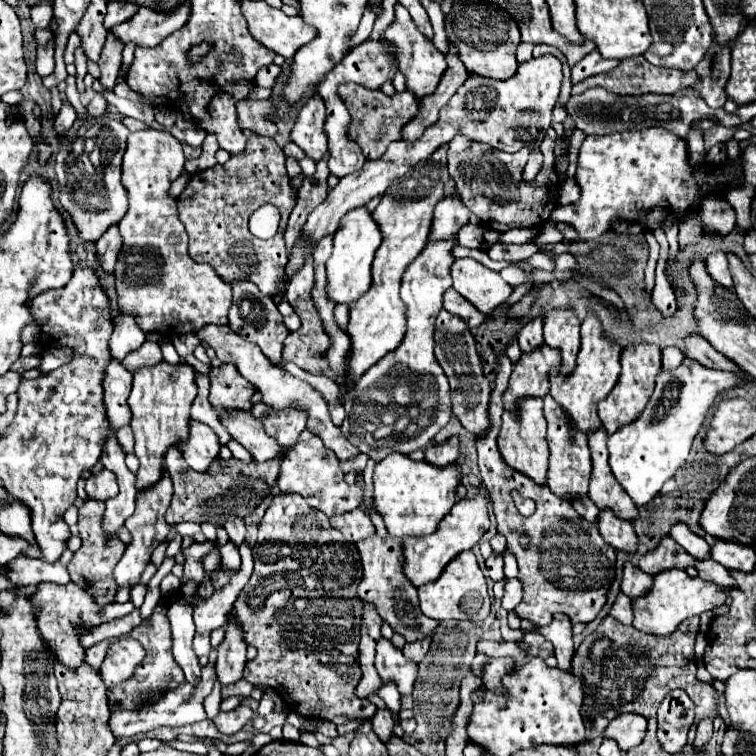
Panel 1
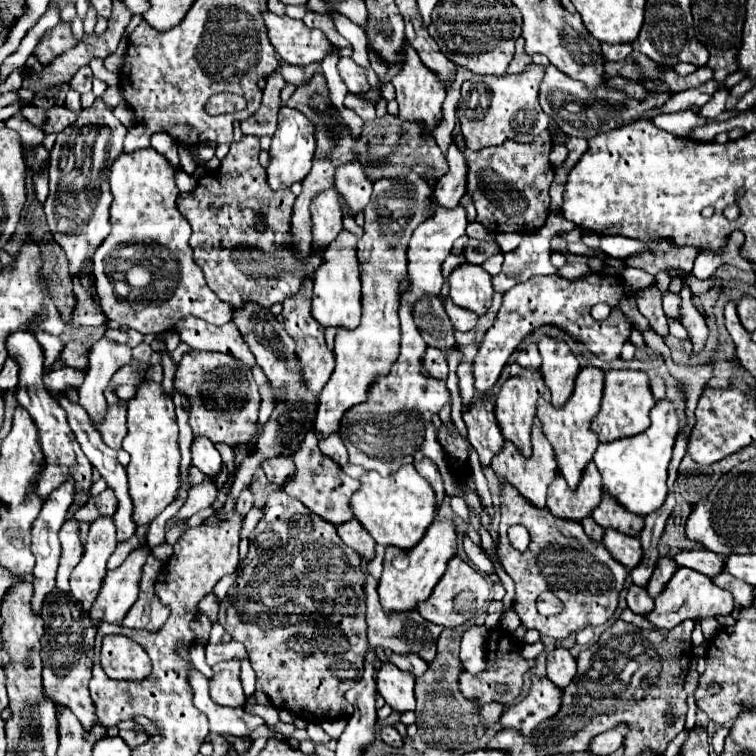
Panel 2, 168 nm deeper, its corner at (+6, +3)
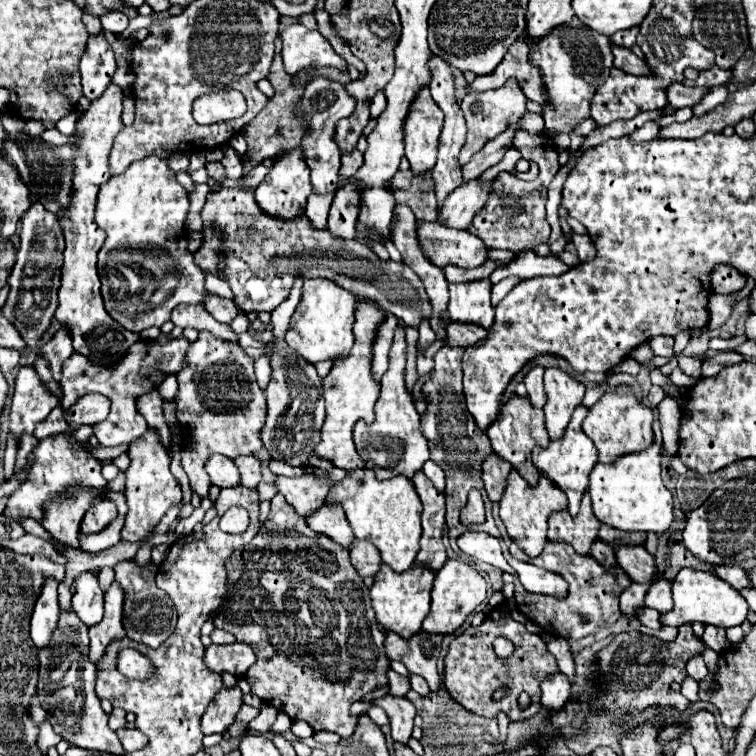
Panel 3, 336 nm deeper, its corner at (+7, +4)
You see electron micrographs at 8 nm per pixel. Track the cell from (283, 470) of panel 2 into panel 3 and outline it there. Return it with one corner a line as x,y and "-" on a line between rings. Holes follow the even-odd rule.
332,468
328,472
326,480
316,480
314,476
308,476
308,474
304,474
302,478
278,476
276,484
278,484
280,494
288,500
288,504
294,506
298,516
306,518
306,516
310,516
310,512
316,512
324,504
330,484
340,482
344,476
346,476
344,470

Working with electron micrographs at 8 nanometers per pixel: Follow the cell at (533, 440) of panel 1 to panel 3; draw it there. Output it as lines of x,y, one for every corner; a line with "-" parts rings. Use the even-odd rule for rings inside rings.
516,470
510,472
508,476
508,486
506,486
506,492
500,500
500,518
508,530
508,536
530,556
530,558
536,558
542,554
544,550
544,542
546,542
546,528
548,528
548,518
550,514
554,512
560,512
560,510
566,510
566,494
556,488
554,484
550,484
550,480
546,480
544,476
540,476
538,480
538,486
536,488
530,488
528,482
518,476

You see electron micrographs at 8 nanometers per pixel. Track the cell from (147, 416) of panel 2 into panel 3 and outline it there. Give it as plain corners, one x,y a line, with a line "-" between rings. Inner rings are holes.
148,430
140,440
134,440
128,450
130,456
130,466
126,470
126,486
124,486
124,496
128,502
128,516
126,524
122,528
122,540
126,542
142,542
148,540
162,516
172,508
182,502
182,492
178,482
174,480
170,472
170,458
166,454
166,448
160,444
156,432

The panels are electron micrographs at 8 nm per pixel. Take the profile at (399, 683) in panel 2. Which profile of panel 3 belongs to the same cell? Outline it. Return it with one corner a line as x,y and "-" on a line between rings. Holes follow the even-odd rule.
386,694
384,698
378,698
376,704
382,706
386,714
390,716
392,738
400,744
408,744
412,736
412,728
414,728
414,716
416,716
412,702
408,702
406,698
394,698

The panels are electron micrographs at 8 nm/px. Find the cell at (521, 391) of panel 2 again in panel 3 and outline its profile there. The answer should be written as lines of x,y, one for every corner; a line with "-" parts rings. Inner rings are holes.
514,396
510,402
506,402
506,404
502,406
498,420
486,430
486,436
490,438
494,452
496,452
502,460
510,462
512,468
518,470
518,474
524,476
524,480
528,480
530,486
538,484
538,470
534,468
534,464
532,464
532,460
530,460
530,454
532,454
532,448
534,448
534,446
546,448
546,444
550,442
548,432
546,432
546,426
544,426
544,412
542,412
542,410
534,408
528,398

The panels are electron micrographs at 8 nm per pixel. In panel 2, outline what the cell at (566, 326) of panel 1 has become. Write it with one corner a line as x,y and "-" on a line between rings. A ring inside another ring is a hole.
545,335
539,341
539,351
543,357
541,373
551,389
551,403
555,407
561,407
573,391
573,383
575,383
581,363
577,355
569,349
567,341
559,337

